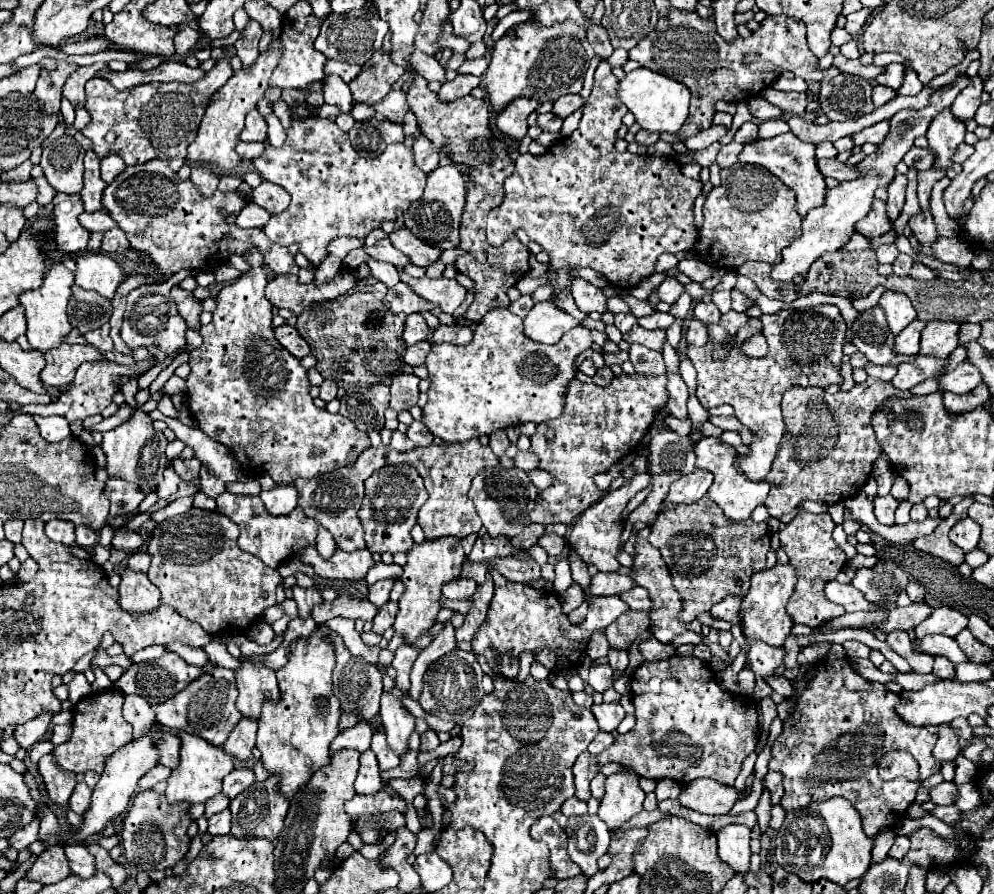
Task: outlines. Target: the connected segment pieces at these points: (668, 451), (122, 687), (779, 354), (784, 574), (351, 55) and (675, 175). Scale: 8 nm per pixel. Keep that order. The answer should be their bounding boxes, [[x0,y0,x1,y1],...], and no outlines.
[[617,431,696,567],[115,653,203,705],[687,305,845,481],[741,563,797,645],[315,11,389,65],[487,61,703,295]]

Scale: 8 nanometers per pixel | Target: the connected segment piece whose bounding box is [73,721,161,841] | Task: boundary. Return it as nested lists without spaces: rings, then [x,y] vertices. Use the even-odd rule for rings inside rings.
[[[153,721],[153,725],[149,727],[149,733],[145,733],[145,737],[131,739],[131,741],[125,743],[121,749],[117,749],[117,753],[113,753],[113,755],[107,757],[105,769],[103,769],[103,773],[101,773],[101,779],[99,779],[99,783],[97,783],[95,789],[93,789],[91,807],[89,807],[89,811],[83,815],[83,827],[81,827],[81,829],[75,829],[75,827],[73,827],[73,831],[77,833],[77,837],[79,837],[81,841],[85,841],[85,839],[87,839],[89,835],[93,835],[93,833],[99,833],[111,819],[119,817],[119,815],[127,809],[127,805],[129,805],[129,801],[131,801],[131,797],[133,797],[133,793],[135,793],[135,789],[137,789],[137,781],[139,781],[149,769],[153,769],[155,765],[159,765],[157,743],[155,743],[155,737],[153,737],[157,731],[161,731],[161,725],[157,725],[157,721]]]

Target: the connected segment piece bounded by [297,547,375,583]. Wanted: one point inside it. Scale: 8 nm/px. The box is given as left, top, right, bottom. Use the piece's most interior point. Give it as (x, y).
(348, 567)

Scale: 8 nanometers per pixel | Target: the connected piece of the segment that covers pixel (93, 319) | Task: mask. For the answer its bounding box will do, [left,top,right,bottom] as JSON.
[69,285,111,333]

